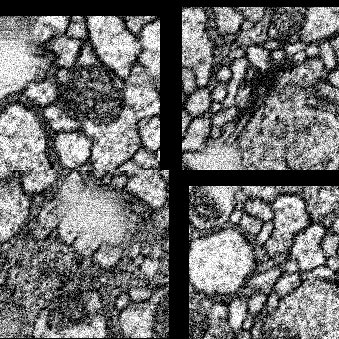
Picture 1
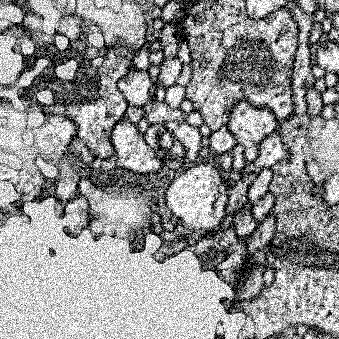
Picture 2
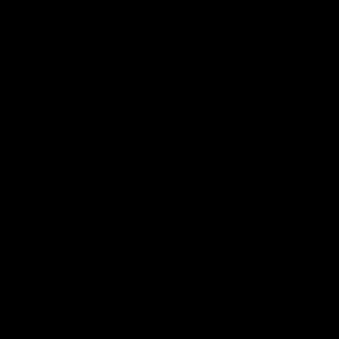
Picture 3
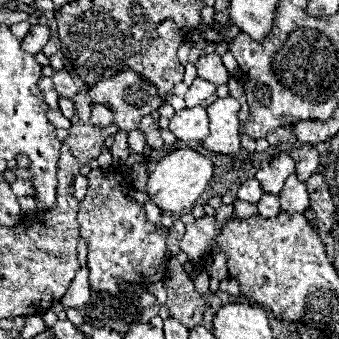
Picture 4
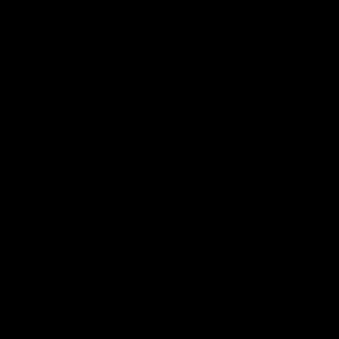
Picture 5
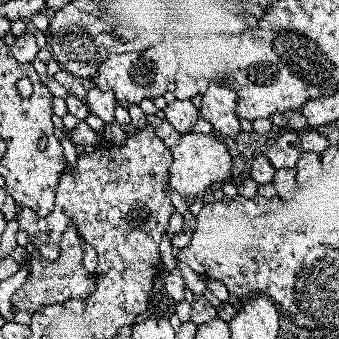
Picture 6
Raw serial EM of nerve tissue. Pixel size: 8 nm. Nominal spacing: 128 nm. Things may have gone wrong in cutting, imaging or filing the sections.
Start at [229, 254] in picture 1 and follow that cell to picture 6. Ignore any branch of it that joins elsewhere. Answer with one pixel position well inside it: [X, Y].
[200, 161]

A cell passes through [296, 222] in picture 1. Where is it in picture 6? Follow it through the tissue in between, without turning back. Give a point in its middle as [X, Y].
[132, 77]

